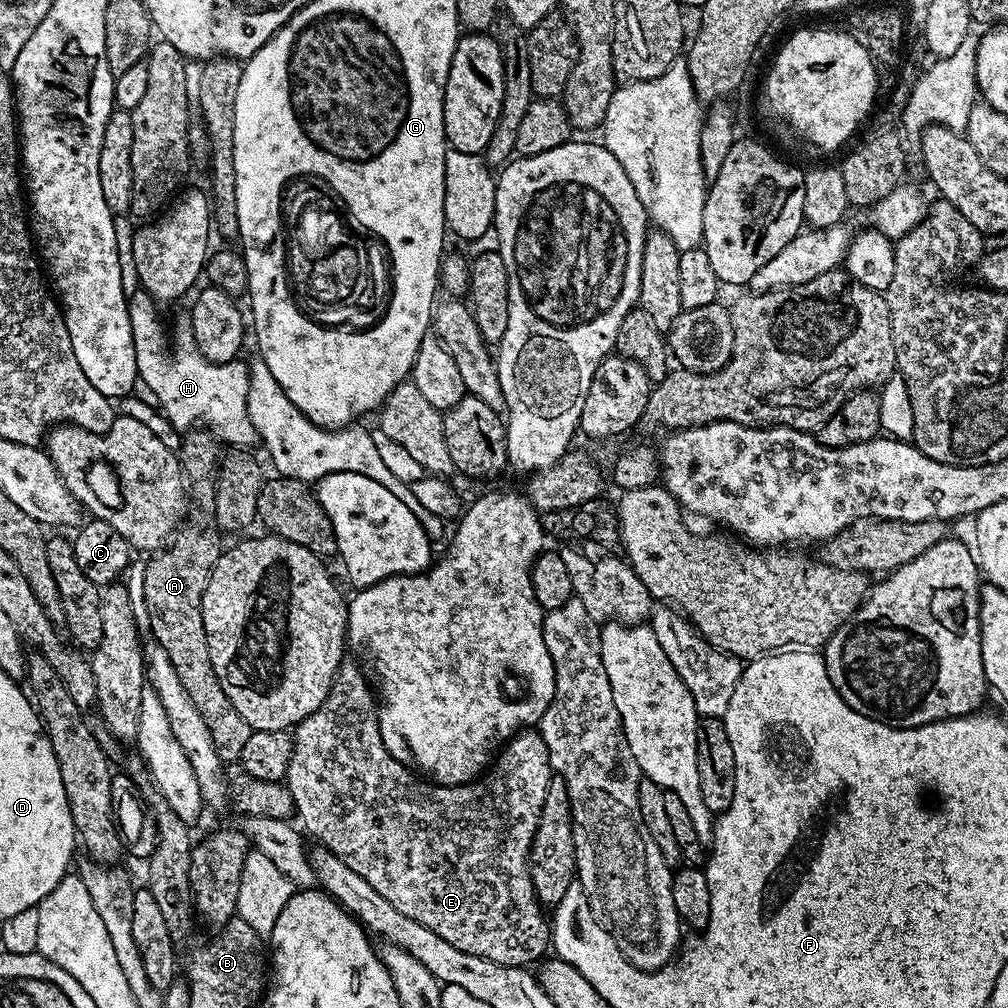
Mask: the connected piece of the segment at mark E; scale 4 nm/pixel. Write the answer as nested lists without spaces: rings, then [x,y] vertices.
[[[341,663],[336,677],[332,679],[332,688],[326,694],[326,700],[322,702],[322,706],[318,706],[318,710],[314,710],[314,714],[310,714],[303,722],[297,724],[291,733],[292,748],[289,754],[286,783],[292,795],[295,815],[297,817],[300,815],[300,820],[304,823],[303,831],[309,837],[311,837],[310,835],[317,836],[320,839],[317,841],[323,847],[329,848],[346,866],[350,866],[350,870],[354,870],[354,874],[360,874],[366,882],[370,882],[370,886],[374,886],[374,890],[378,890],[378,894],[382,898],[386,898],[386,902],[390,902],[394,906],[394,910],[399,910],[402,914],[406,914],[406,918],[414,918],[414,922],[434,930],[434,934],[438,934],[438,938],[446,938],[446,942],[450,942],[450,946],[454,946],[466,954],[486,958],[490,962],[507,964],[510,968],[531,965],[531,960],[539,961],[545,955],[543,952],[547,953],[550,948],[550,924],[546,919],[545,909],[536,899],[536,891],[528,873],[528,852],[532,849],[532,839],[540,821],[548,783],[551,782],[554,775],[552,769],[548,767],[548,751],[542,742],[539,731],[521,730],[517,732],[499,749],[498,755],[493,759],[487,771],[472,783],[437,786],[414,774],[413,769],[398,763],[386,750],[380,737],[378,716],[374,711],[373,691],[370,689],[365,673],[355,663],[352,664]]]

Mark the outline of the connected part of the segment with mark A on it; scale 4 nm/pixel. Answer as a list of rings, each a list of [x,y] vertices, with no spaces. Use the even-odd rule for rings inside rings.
[[[188,430],[183,433],[178,449],[180,466],[186,481],[186,492],[190,497],[190,507],[183,517],[182,523],[170,537],[170,543],[161,547],[159,551],[151,557],[152,560],[144,568],[144,608],[148,611],[148,624],[152,627],[152,636],[155,643],[162,650],[166,650],[166,658],[174,666],[186,694],[190,696],[190,702],[198,708],[198,714],[206,722],[210,730],[210,738],[216,749],[220,751],[221,761],[239,761],[242,754],[242,746],[252,734],[252,728],[234,710],[230,698],[226,698],[226,690],[218,682],[214,674],[214,666],[210,662],[210,646],[206,646],[206,630],[202,626],[202,594],[206,590],[206,582],[212,573],[212,567],[218,562],[222,551],[220,544],[221,529],[216,522],[216,469],[218,467],[218,451],[216,444],[218,440],[212,432],[208,430]]]

